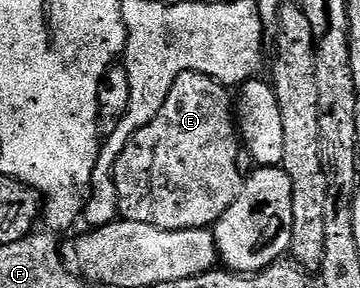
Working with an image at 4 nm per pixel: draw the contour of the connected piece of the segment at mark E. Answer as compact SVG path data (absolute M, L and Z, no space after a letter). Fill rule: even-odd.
M192 71L181 73L181 77L177 77L177 81L173 81L173 89L169 89L169 93L165 97L165 105L161 105L161 113L157 113L157 117L153 117L153 121L149 121L149 125L145 125L140 131L133 133L129 145L125 145L121 157L117 157L115 184L117 185L119 213L122 218L129 221L141 221L141 225L153 225L157 229L165 229L166 231L201 229L202 227L214 228L216 221L225 213L225 209L229 209L229 205L233 205L233 201L239 195L240 187L245 182L245 179L237 171L237 153L241 148L241 138L236 112L233 110L233 95L232 97L231 95L232 92L223 84L201 73L193 73Z

